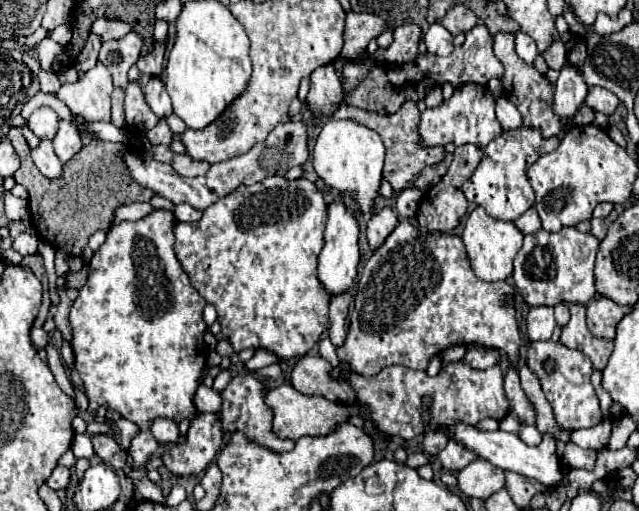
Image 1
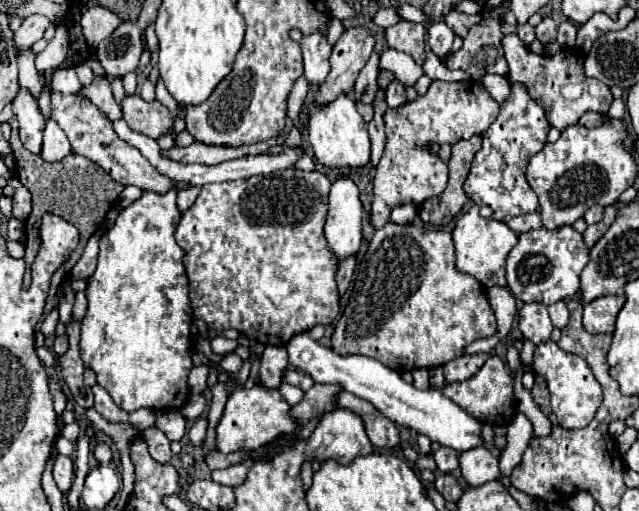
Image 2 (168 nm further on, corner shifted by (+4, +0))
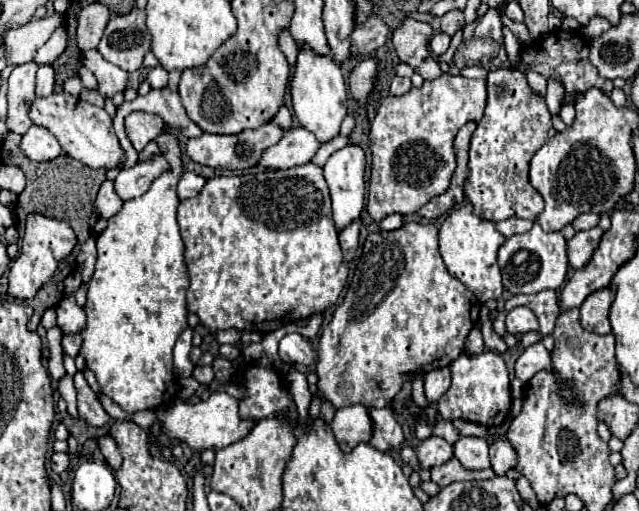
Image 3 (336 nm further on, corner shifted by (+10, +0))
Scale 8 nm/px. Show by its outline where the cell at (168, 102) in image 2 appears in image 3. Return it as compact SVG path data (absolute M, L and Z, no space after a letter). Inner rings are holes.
M154 67L148 73L148 81L150 81L152 89L162 89L168 85L168 71L164 71L164 67Z

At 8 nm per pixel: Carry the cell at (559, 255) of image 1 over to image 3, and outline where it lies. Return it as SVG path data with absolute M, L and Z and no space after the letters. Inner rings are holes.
M538 223L522 233L512 235L498 249L498 265L502 273L502 285L512 293L540 293L544 289L562 287L568 273L568 257L566 257L566 239L560 233L546 233Z

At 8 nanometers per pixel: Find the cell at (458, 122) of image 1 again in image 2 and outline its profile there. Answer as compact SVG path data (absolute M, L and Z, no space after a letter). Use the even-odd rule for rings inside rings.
M474 79L458 83L432 81L426 95L386 113L386 149L374 175L374 199L370 215L374 229L382 229L390 221L390 211L396 205L405 202L420 205L444 191L448 183L448 166L442 160L434 160L434 155L424 149L426 143L442 145L470 139L472 135L484 135L494 123L500 105L478 83L480 81Z

